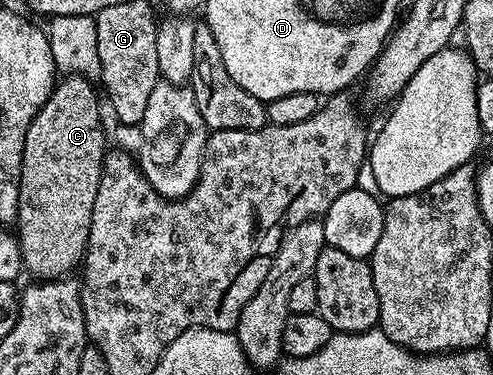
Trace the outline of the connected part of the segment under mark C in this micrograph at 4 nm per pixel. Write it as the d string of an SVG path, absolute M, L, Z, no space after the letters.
M67 74L59 78L54 84L54 91L44 101L44 105L36 113L32 125L28 125L28 137L24 137L24 161L20 169L20 205L18 206L18 222L16 224L16 238L18 240L18 251L22 255L22 265L25 274L35 275L33 278L38 281L53 281L69 276L74 266L79 266L86 254L86 242L90 232L90 222L92 221L92 209L96 205L96 193L100 189L102 180L102 165L106 162L108 146L106 147L106 131L102 128L102 111L98 108L99 92L94 92L95 84L89 78L80 75Z

